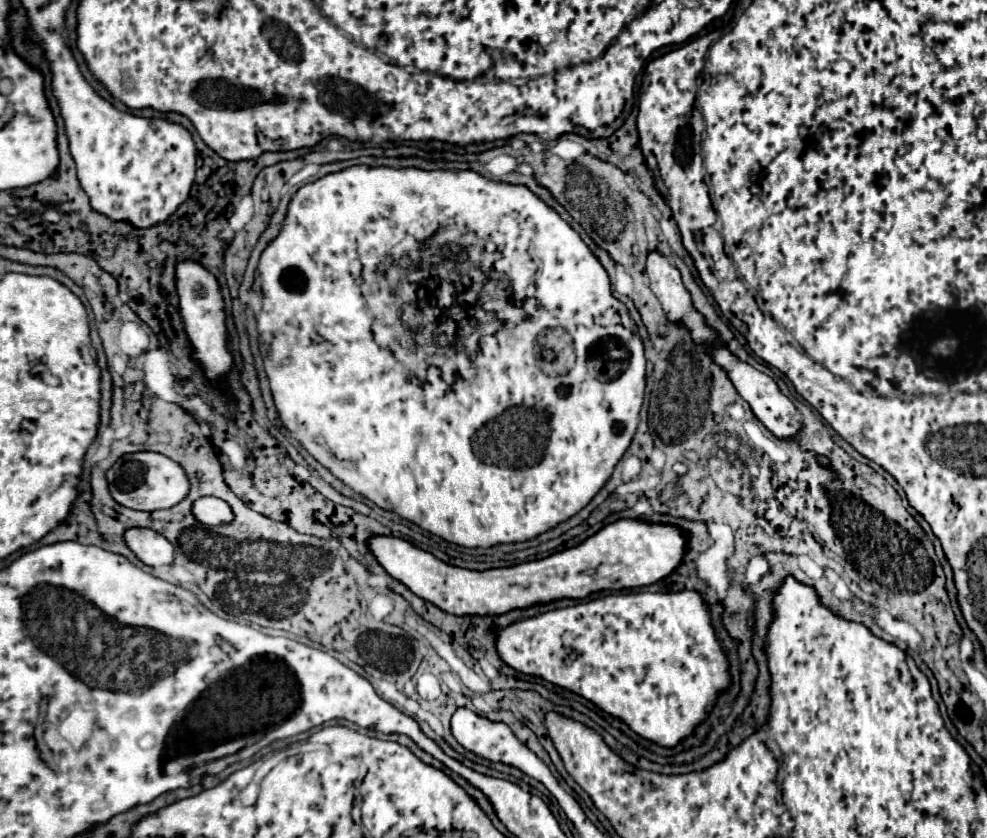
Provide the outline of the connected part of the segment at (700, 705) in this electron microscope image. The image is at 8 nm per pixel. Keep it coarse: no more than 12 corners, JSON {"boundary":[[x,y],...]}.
{"boundary":[[696,591],[498,631],[516,671],[674,747],[730,683]]}

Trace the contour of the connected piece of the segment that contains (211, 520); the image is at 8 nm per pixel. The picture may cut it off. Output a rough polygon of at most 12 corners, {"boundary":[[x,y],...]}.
{"boundary":[[218,497],[198,499],[192,507],[206,525],[234,519],[230,505]]}

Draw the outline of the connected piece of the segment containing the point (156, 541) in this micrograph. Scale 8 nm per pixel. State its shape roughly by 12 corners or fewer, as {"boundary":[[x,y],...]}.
{"boundary":[[128,529],[124,539],[150,567],[174,561],[172,543],[152,529]]}

